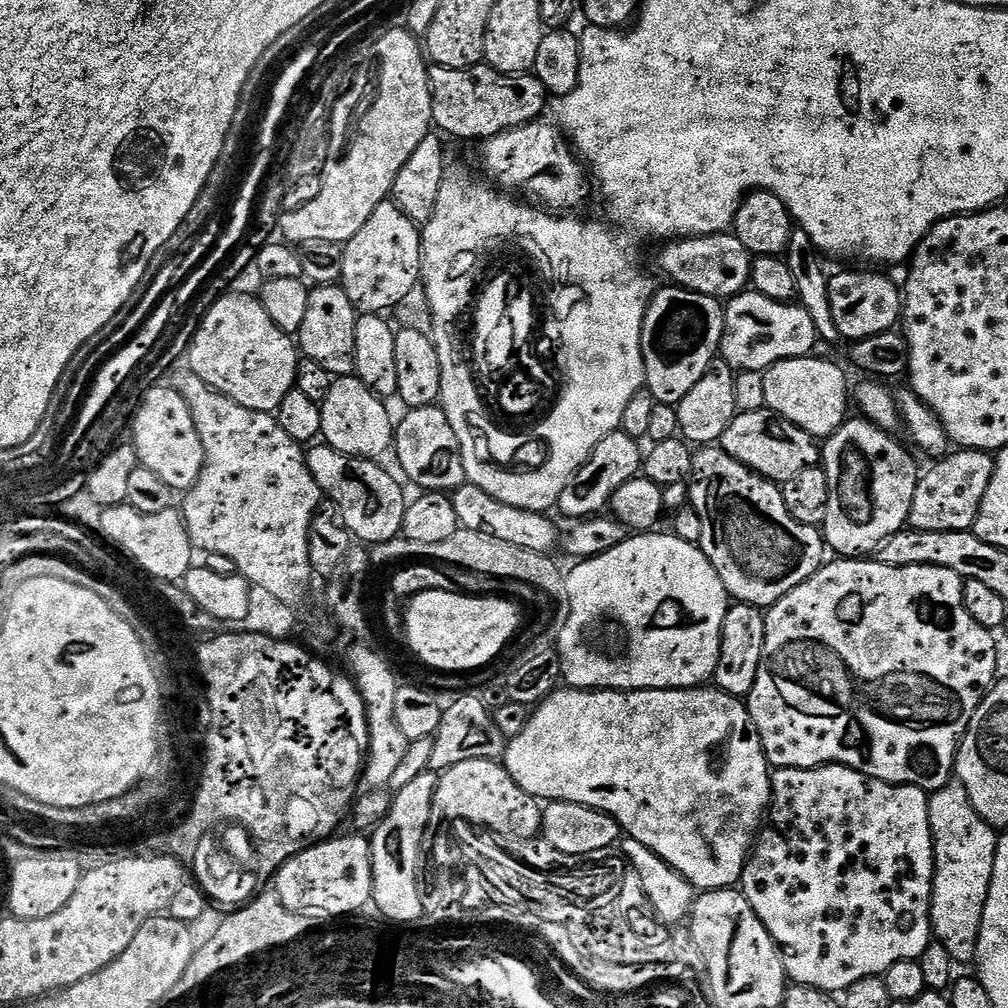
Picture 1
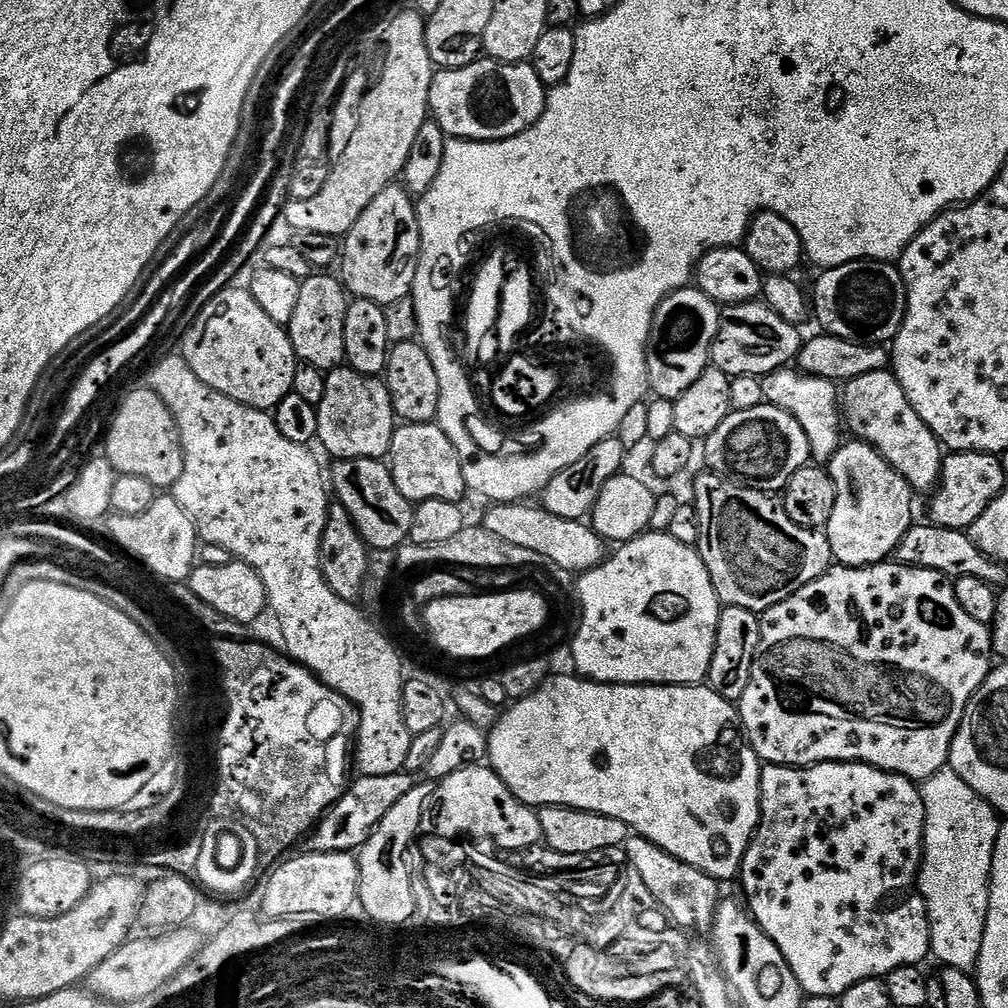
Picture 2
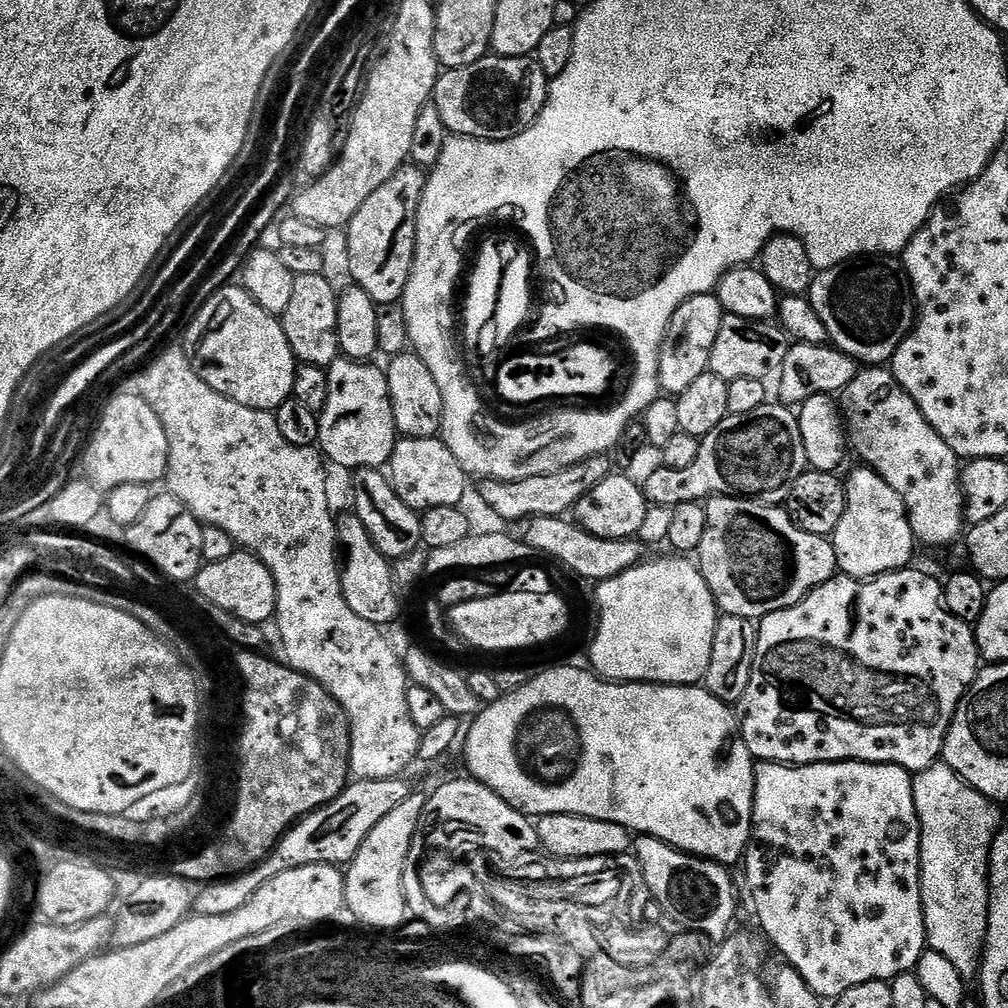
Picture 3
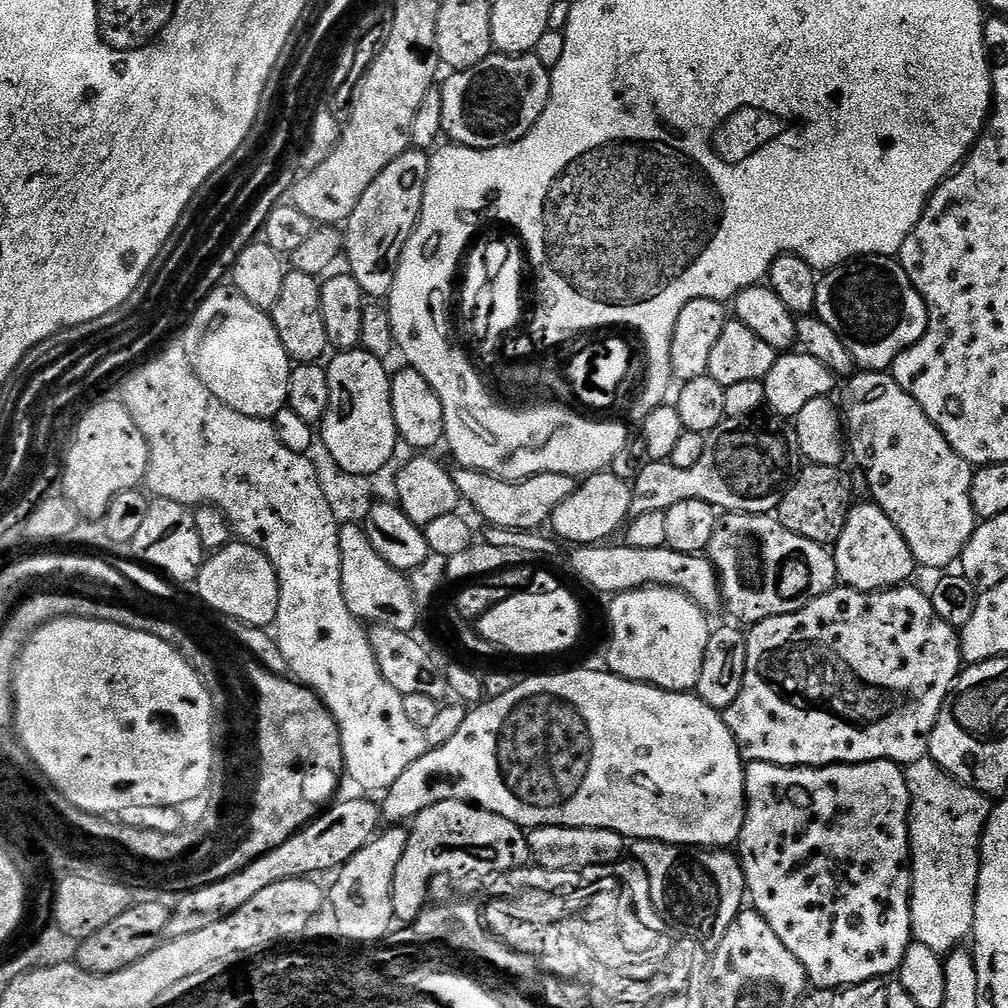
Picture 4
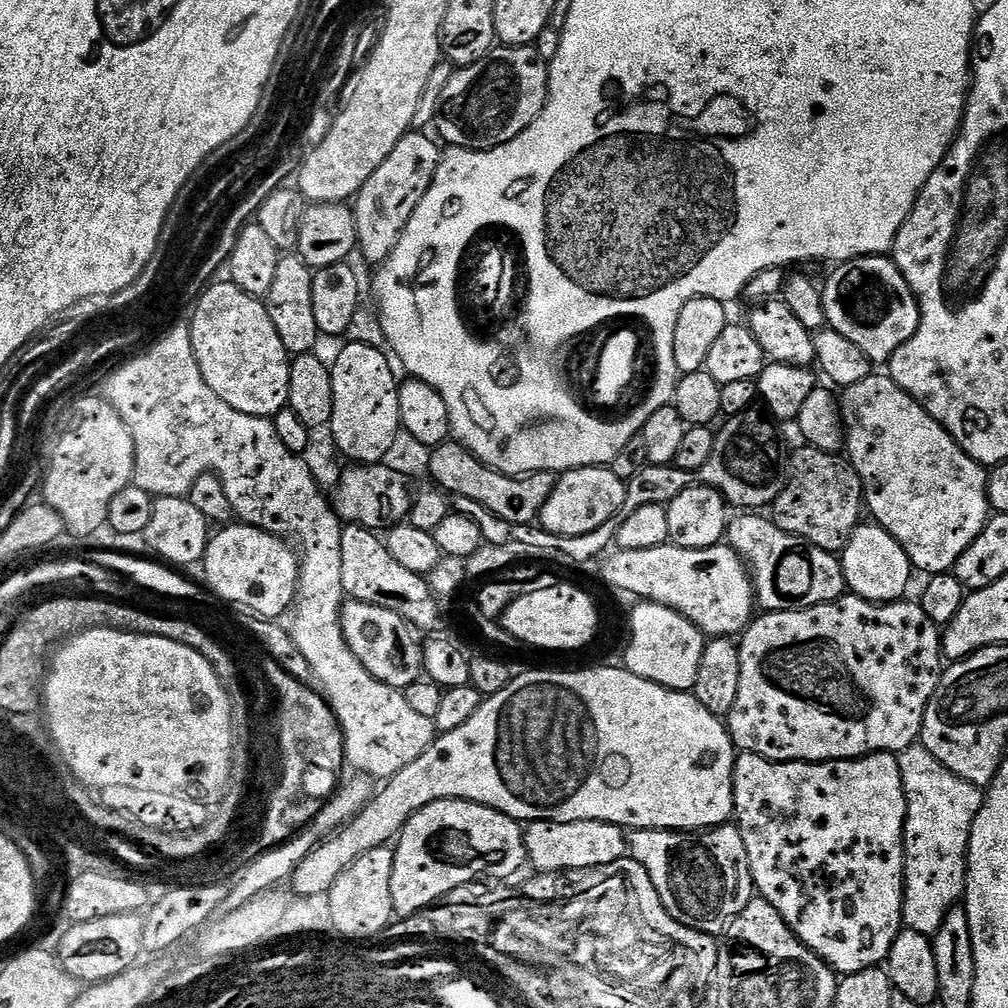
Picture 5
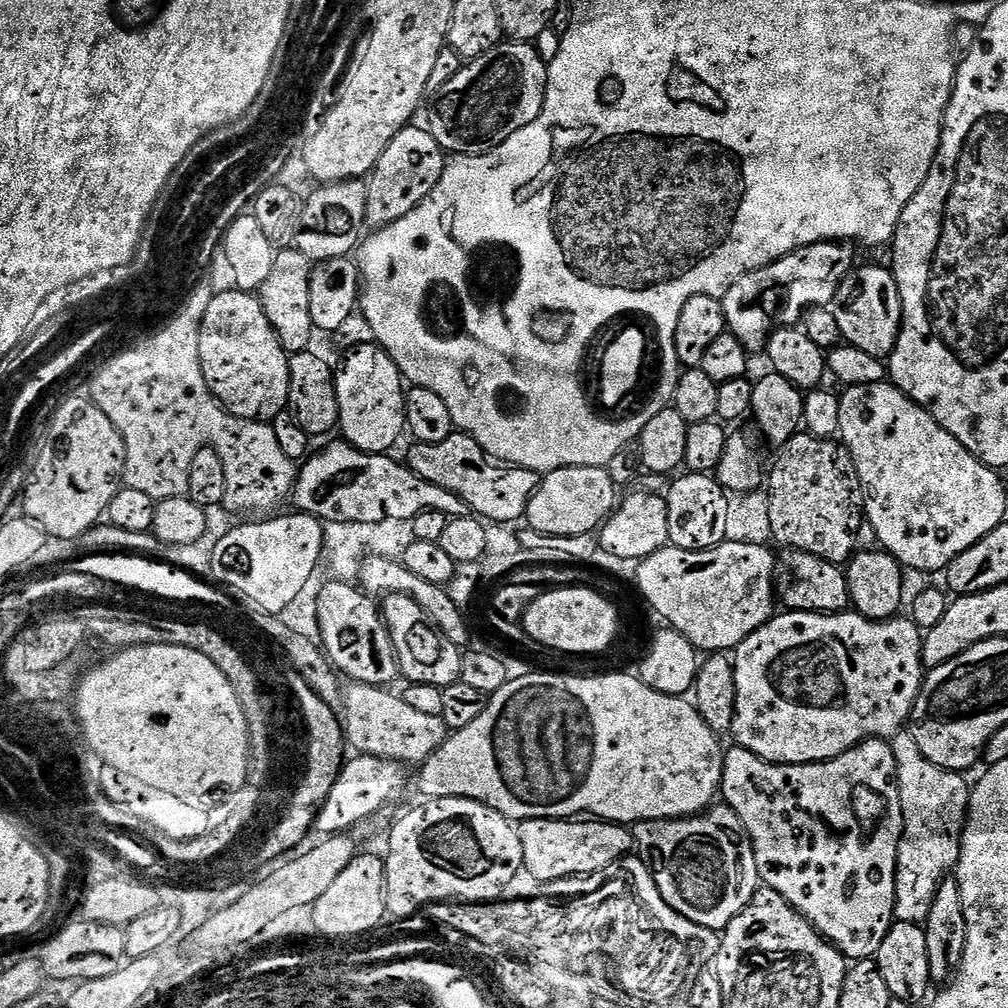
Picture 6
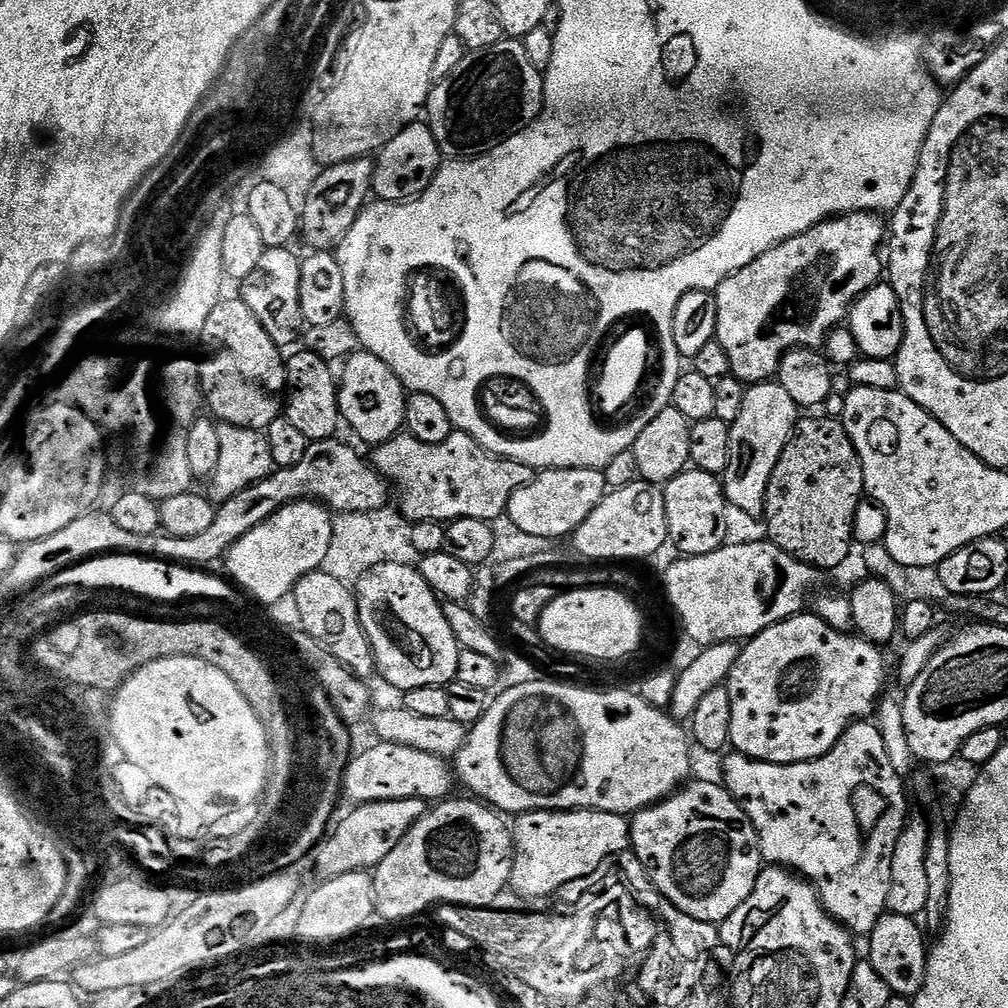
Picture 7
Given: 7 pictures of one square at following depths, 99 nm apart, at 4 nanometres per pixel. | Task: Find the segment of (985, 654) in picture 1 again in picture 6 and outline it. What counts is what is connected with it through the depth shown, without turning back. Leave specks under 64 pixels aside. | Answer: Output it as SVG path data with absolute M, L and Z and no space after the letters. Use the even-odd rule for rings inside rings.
M845 610L825 614L822 612L781 611L768 620L760 629L754 630L734 649L736 666L736 709L730 733L735 747L750 750L758 758L767 760L769 764L818 764L825 760L833 760L851 748L857 748L864 740L887 740L905 731L912 719L912 711L916 700L920 697L920 688L924 685L926 669L924 666L925 633L911 618L893 618L883 622L868 620L855 610Z

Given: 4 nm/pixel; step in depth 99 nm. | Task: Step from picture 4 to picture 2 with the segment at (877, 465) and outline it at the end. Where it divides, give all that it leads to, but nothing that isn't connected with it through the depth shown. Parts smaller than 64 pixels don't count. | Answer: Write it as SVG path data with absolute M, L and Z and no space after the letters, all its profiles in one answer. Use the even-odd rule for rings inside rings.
M891 371L862 374L862 378L847 381L842 388L842 420L855 439L878 450L917 493L931 493L939 485L945 457L940 439L918 418L918 410L910 406L910 398Z

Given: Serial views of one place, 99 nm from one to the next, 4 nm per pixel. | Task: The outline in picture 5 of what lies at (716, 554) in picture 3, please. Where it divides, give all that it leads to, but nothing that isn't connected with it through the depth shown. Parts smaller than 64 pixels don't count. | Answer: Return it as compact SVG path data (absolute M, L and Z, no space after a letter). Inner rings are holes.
M740 514L728 526L726 544L741 557L747 565L747 570L755 588L755 603L764 612L793 612L806 610L826 602L834 602L839 596L845 595L846 585L844 571L839 559L833 553L822 550L786 530L782 530L770 518L760 514Z

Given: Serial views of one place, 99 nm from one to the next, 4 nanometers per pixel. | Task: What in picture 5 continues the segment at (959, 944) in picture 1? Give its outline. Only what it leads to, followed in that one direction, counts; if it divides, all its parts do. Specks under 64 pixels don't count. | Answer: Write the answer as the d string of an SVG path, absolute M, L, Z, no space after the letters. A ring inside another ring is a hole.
M919 742L899 753L898 759L906 798L903 927L931 938L948 911L964 899L970 830L984 804L984 792L942 766Z

